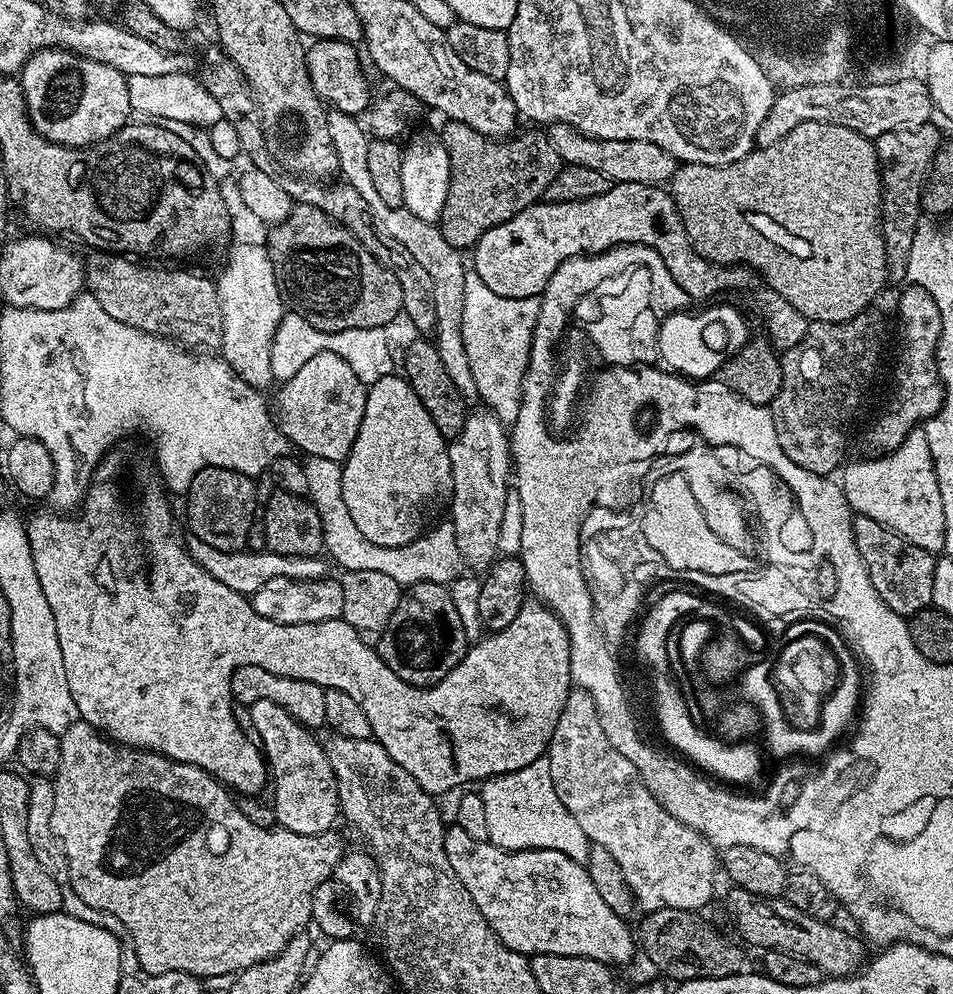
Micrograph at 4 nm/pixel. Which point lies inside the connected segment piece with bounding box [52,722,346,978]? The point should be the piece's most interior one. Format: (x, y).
(134, 824)

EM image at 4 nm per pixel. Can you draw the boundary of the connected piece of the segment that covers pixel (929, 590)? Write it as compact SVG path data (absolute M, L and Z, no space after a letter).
M856 516L852 522L852 533L858 554L870 574L870 582L890 610L899 616L911 618L918 610L931 605L937 561L933 553L906 542L897 532L891 532L886 526L874 522L874 518Z

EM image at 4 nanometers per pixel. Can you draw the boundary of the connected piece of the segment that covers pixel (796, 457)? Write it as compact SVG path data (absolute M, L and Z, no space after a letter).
M870 306L854 318L846 318L846 322L811 321L802 342L798 342L798 346L793 348L783 349L780 356L782 386L772 399L770 411L778 446L782 446L782 454L786 454L786 458L790 458L790 462L794 462L799 470L810 470L819 476L831 477L832 471L845 463L848 423L859 410L860 403L876 376L876 367L880 364L880 351L883 348L884 316L876 306Z

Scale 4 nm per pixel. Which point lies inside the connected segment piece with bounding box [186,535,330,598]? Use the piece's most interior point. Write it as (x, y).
(246, 572)

